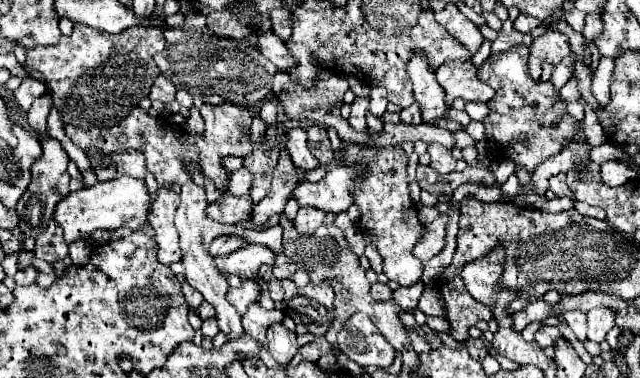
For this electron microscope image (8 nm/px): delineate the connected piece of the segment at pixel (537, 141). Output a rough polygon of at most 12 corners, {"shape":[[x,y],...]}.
{"shape":[[528,48],[492,54],[482,118],[528,184],[578,124],[552,82],[528,74]]}

